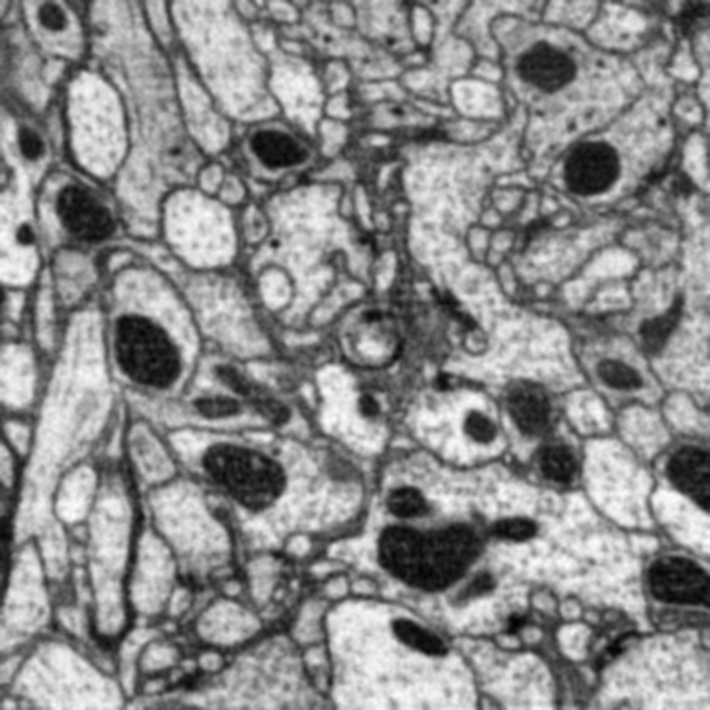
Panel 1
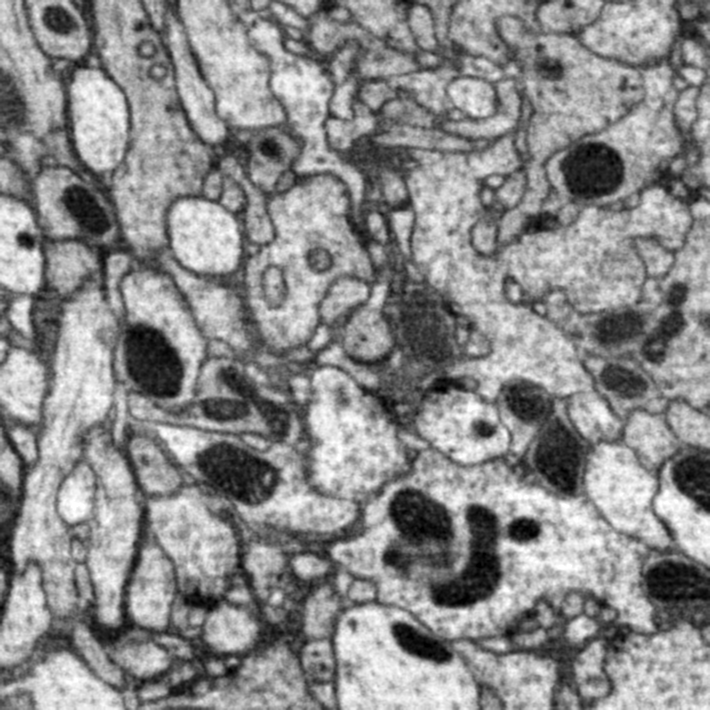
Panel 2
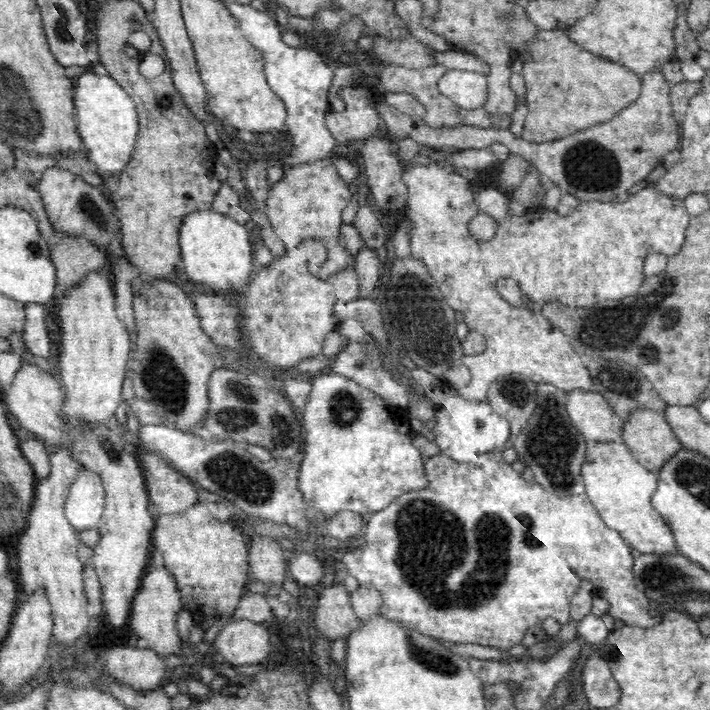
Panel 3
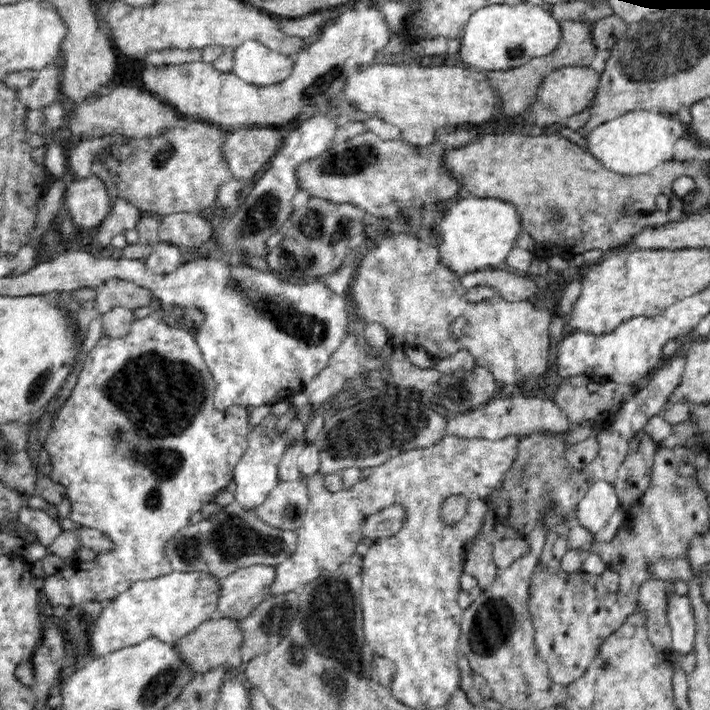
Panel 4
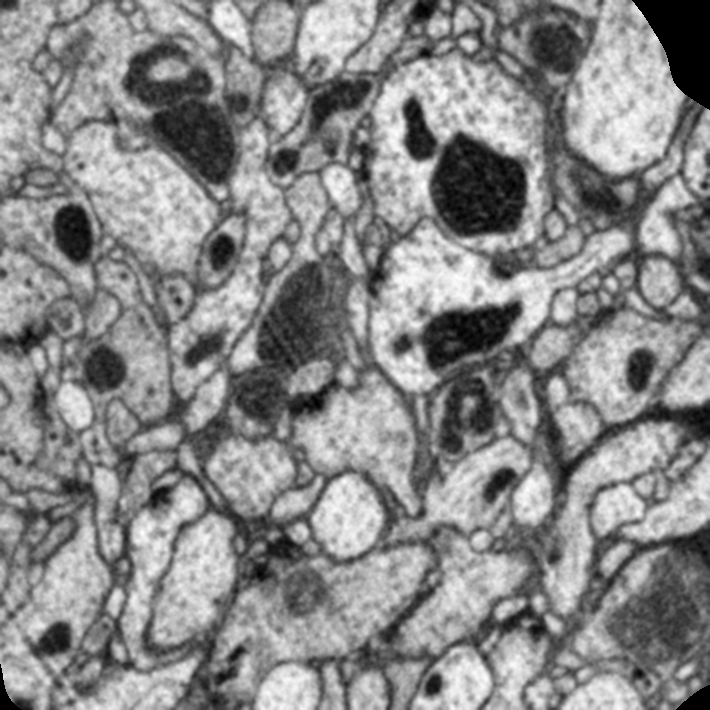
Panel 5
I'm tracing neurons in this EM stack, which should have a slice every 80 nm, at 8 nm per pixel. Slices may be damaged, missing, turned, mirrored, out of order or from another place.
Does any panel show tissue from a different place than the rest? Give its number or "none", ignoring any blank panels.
none

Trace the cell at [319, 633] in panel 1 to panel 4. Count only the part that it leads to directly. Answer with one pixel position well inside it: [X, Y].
[120, 293]

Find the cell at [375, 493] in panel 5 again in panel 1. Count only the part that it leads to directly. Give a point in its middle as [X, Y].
[201, 230]

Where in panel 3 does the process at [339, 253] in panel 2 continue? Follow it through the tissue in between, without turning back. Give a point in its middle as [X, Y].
[289, 313]

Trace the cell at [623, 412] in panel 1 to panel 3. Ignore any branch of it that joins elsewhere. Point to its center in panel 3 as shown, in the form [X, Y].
[653, 443]

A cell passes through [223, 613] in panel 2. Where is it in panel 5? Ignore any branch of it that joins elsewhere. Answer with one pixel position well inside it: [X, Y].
[659, 279]

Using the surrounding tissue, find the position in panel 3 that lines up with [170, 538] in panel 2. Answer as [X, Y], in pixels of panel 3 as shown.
[176, 545]

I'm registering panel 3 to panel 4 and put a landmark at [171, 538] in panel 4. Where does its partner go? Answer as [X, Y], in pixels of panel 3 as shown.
[558, 502]

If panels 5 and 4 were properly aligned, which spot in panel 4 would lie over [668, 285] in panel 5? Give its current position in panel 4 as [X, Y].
[75, 200]

